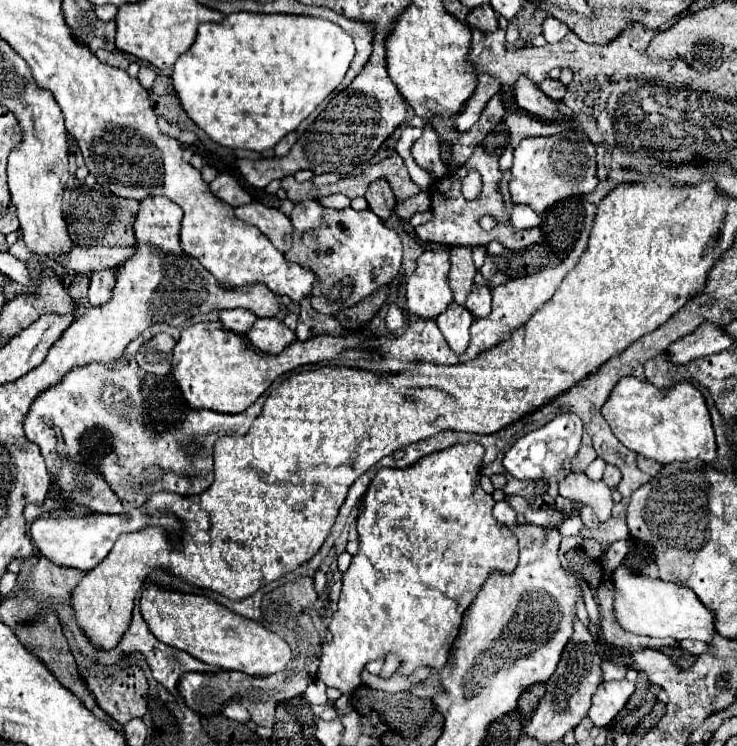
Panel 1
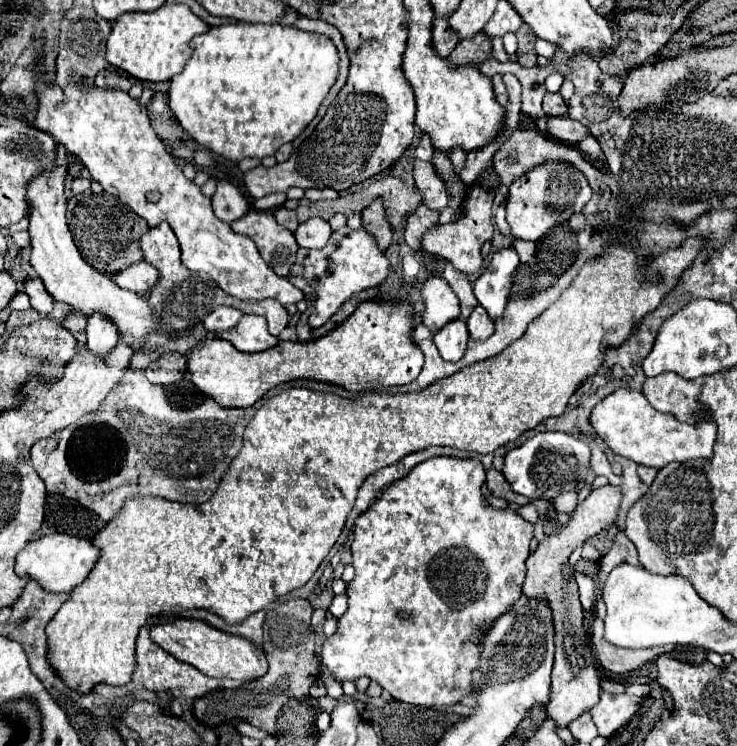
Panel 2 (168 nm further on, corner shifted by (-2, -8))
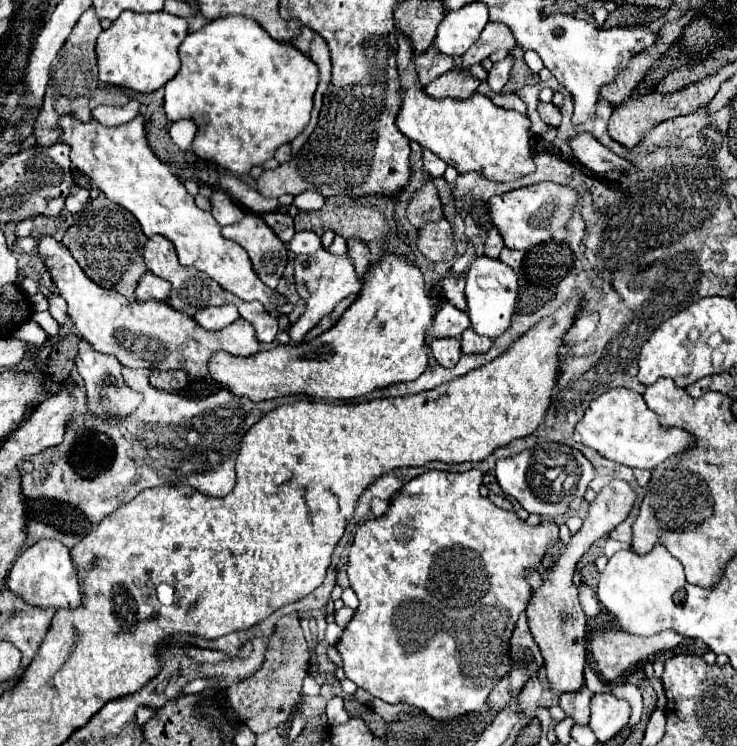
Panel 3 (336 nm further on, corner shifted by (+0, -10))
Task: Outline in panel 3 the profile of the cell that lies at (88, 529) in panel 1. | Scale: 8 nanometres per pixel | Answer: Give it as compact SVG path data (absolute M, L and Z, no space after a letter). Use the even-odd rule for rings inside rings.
M40 540L28 550L24 550L6 580L6 588L22 598L26 604L40 606L40 608L78 608L82 594L76 578L76 568L72 566L72 558L68 548L56 540Z

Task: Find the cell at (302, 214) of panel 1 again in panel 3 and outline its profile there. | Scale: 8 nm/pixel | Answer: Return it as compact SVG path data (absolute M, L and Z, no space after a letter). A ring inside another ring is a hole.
M296 232L288 246L290 246L290 250L292 250L296 256L300 256L300 254L310 256L310 254L314 254L316 250L322 248L322 242L320 242L320 236L318 236L318 234L312 234L312 232Z

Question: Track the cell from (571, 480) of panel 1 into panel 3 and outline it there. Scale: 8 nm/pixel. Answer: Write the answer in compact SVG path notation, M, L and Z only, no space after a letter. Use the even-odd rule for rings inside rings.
M472 468L468 472L456 472L456 474L438 472L438 470L422 474L420 478L414 478L412 482L408 482L400 490L400 494L396 498L392 498L390 510L384 516L364 522L358 528L354 542L350 546L348 578L350 578L352 590L360 598L360 606L358 606L354 618L350 620L350 624L344 628L342 638L336 644L336 648L344 660L346 678L350 678L358 688L364 688L366 692L370 692L374 698L380 698L388 704L402 702L402 704L416 706L420 710L426 710L426 714L438 722L448 722L458 716L480 710L484 706L488 694L492 692L492 688L498 684L498 680L510 672L510 666L512 666L512 660L508 656L510 636L512 636L512 630L514 630L514 624L516 624L520 612L526 610L526 604L532 594L532 588L530 588L526 576L530 570L538 570L544 554L558 540L558 526L554 522L542 522L540 526L530 528L514 512L506 512L506 510L494 506L488 498L482 498L478 492L480 482L482 482L482 472L476 468Z

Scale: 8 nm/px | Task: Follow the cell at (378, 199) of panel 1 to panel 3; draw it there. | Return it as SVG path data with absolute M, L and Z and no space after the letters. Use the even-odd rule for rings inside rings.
M348 240L348 258L352 260L354 264L354 270L356 270L356 276L362 278L370 266L370 250L364 242L360 240Z

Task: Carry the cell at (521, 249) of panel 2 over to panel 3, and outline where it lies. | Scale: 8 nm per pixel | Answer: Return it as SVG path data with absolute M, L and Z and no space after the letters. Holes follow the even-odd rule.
M507 247L503 248L499 255L499 259L508 264L508 266L512 266L514 270L520 270L520 264L522 264L522 258L524 258L524 252L520 250L511 250Z

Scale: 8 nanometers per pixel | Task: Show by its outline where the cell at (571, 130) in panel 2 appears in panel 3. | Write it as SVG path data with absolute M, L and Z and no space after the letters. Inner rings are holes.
M578 134L578 136L574 136L570 140L570 148L572 148L574 156L580 160L580 164L584 164L594 174L602 174L602 172L610 172L610 170L628 172L628 170L634 168L634 164L630 164L628 160L616 156L608 148L604 148L590 134Z

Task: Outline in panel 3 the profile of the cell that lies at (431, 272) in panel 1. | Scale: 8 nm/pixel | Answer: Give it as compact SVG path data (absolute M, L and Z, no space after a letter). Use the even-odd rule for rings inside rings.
M444 302L434 316L434 326L426 330L426 336L430 340L434 340L434 338L460 338L468 326L470 326L468 314L454 308L450 302Z

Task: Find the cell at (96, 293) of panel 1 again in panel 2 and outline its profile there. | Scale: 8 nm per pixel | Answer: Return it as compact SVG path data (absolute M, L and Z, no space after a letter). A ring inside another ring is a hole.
M94 312L88 318L88 328L86 328L86 336L88 336L88 350L106 356L106 352L118 342L118 330L114 328L116 324L102 312Z

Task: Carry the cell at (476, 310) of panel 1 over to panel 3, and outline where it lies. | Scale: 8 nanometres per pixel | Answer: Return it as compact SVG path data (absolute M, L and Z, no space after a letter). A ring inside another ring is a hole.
M468 328L468 330L464 330L460 344L462 344L462 354L484 354L490 350L492 340L484 338L484 336L476 334L472 328Z

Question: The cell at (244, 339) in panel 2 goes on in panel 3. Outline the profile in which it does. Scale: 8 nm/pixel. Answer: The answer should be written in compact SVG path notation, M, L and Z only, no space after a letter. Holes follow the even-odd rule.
M50 236L38 240L38 254L46 264L60 296L68 302L68 314L80 330L82 338L88 340L94 350L112 354L122 366L128 368L150 368L158 372L184 370L190 378L208 378L208 360L216 352L228 352L234 356L252 356L258 352L254 326L238 318L232 326L218 332L208 332L196 322L170 308L166 302L128 302L122 294L96 286L72 258L66 246Z

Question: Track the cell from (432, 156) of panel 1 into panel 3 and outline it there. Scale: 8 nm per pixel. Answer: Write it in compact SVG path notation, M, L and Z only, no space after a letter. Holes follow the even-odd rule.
M426 182L416 192L416 196L412 198L412 202L406 208L406 216L416 226L416 230L420 230L426 222L438 222L444 216L438 192L432 182Z

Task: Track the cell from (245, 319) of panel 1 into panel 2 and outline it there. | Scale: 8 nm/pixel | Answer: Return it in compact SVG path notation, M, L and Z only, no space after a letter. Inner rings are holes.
M220 306L210 316L206 316L204 326L214 334L222 334L222 332L228 332L230 328L234 328L234 324L238 324L240 318L242 318L242 312L238 312L236 308Z

